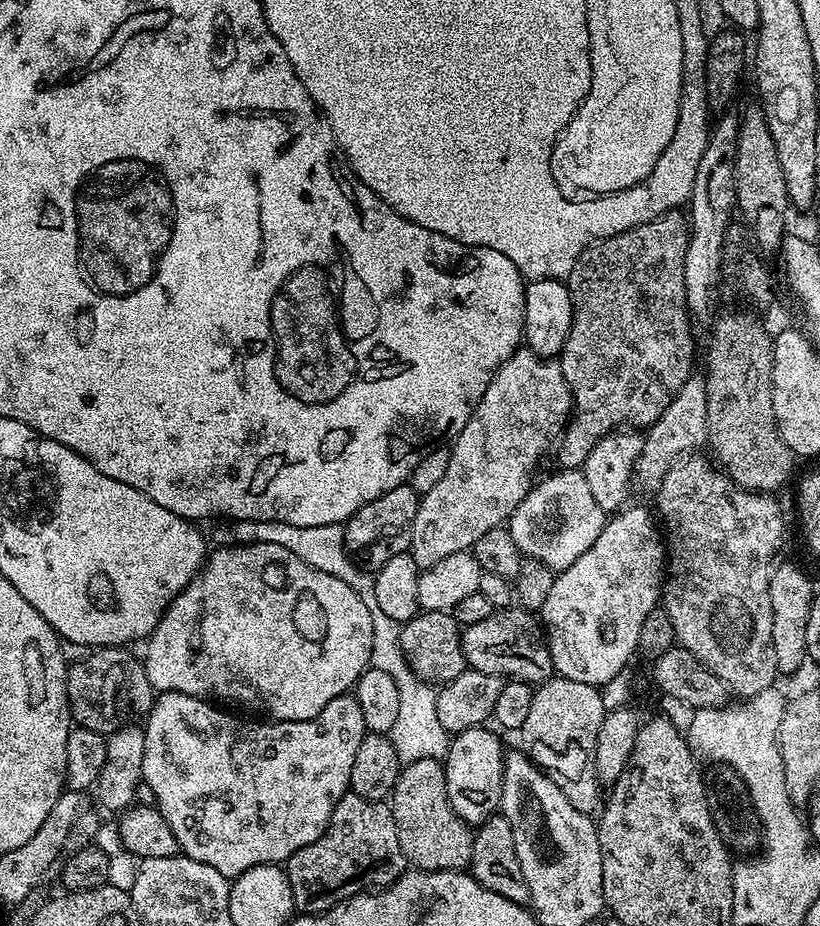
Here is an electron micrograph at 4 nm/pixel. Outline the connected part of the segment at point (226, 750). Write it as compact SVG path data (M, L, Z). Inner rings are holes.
M162 692L153 699L152 708L146 713L148 724L143 725L144 740L152 740L152 744L146 744L152 752L148 756L142 754L142 782L154 790L155 807L174 830L180 852L214 866L218 874L235 878L259 864L283 865L302 846L310 846L321 836L330 814L334 814L334 806L350 790L350 769L366 729L362 706L352 694L334 698L322 714L309 720L272 720L268 724L239 720L215 706L220 707L181 692ZM184 740L204 740L204 748L196 748L196 752L204 752L204 760L184 760L188 756Z

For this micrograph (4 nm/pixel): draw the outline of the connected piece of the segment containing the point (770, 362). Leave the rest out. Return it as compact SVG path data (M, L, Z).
M724 312L715 317L714 323L711 325L712 345L708 348L708 376L704 380L706 386L706 422L708 423L707 447L712 447L711 455L714 457L715 463L719 465L727 476L734 481L737 486L754 492L763 492L765 494L775 493L775 488L780 488L792 476L792 460L794 454L786 446L786 442L780 437L780 431L776 425L774 418L774 394L772 393L772 367L774 366L774 354L772 353L773 333L764 329L764 324L752 312Z

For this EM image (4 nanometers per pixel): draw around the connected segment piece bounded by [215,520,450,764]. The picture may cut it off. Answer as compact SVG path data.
M233 520L225 523L225 525L225 528L220 528L216 532L217 541L215 543L217 545L273 544L274 546L282 546L284 549L290 550L290 554L298 554L298 558L302 558L302 562L306 562L306 566L314 566L314 570L322 570L322 574L330 574L334 578L346 582L346 586L350 586L350 590L354 590L354 594L358 594L358 598L362 598L362 602L366 602L366 610L370 610L370 622L374 626L374 638L370 646L370 665L378 670L386 670L386 674L390 674L390 678L394 678L394 682L398 686L398 719L394 721L394 726L390 733L394 750L398 754L400 761L404 764L418 762L422 759L443 761L444 757L448 755L450 733L442 726L442 722L438 722L437 689L429 684L427 680L418 678L414 674L414 670L410 670L410 666L406 662L400 646L401 624L394 622L394 618L389 618L379 608L376 595L374 595L373 573L365 570L352 559L348 548L344 544L343 527L338 524L327 524L326 526L290 526L286 522L258 522L257 520Z

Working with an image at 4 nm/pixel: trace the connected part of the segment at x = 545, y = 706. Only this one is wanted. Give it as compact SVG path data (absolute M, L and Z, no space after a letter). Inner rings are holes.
M553 675L533 691L526 722L518 729L519 747L566 794L574 810L596 814L602 808L602 785L596 777L594 742L606 711L601 689Z

